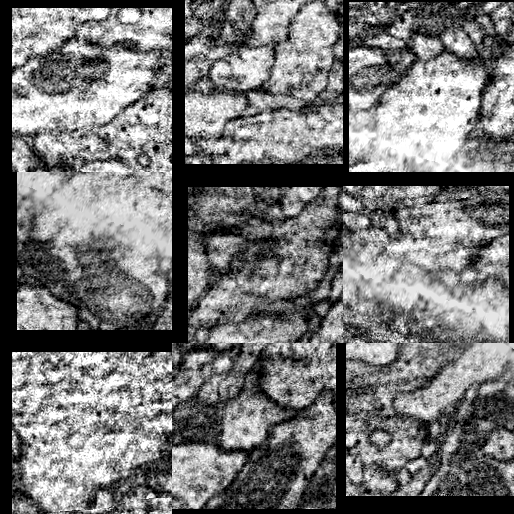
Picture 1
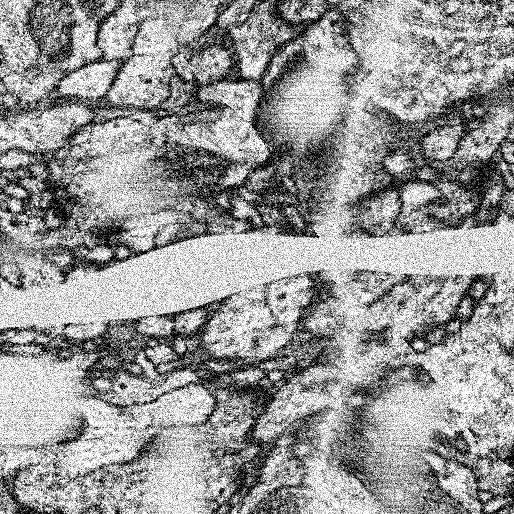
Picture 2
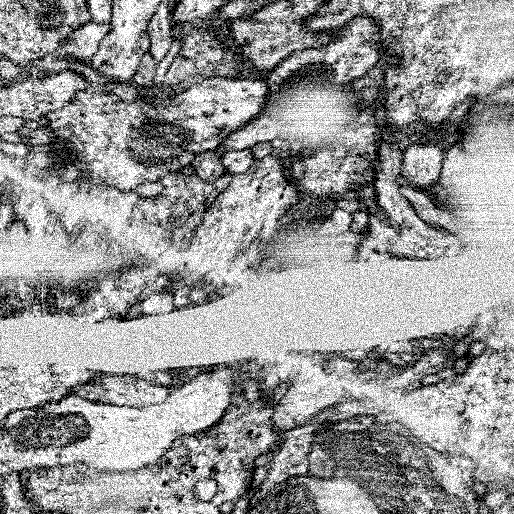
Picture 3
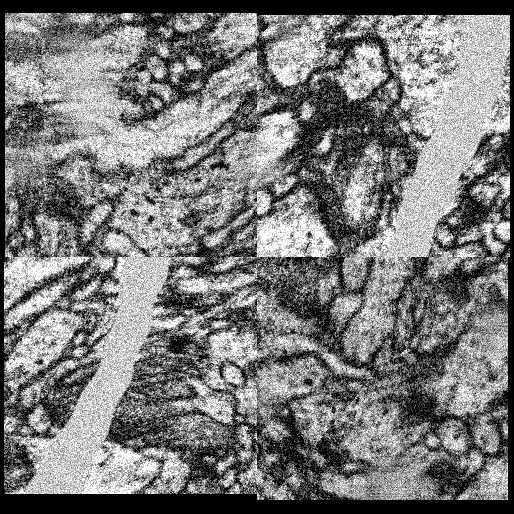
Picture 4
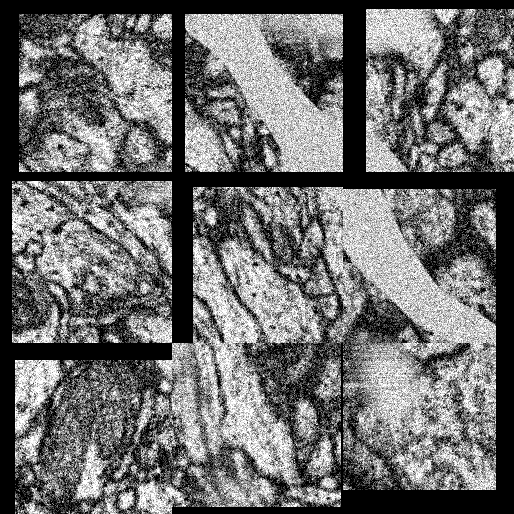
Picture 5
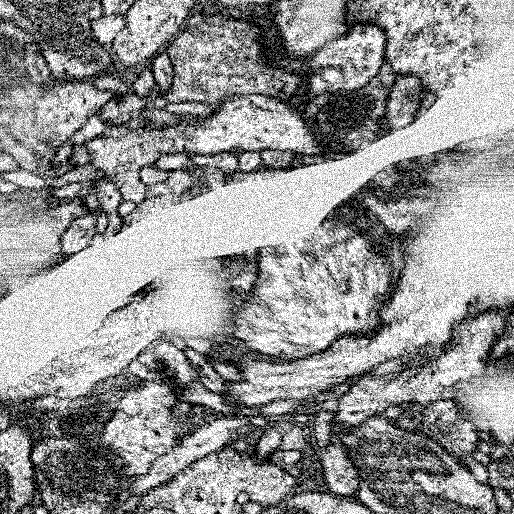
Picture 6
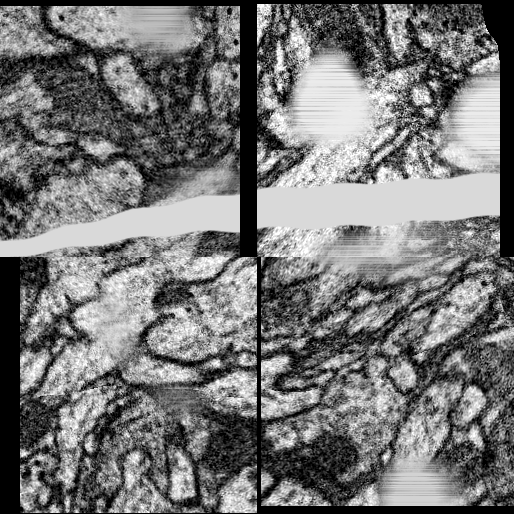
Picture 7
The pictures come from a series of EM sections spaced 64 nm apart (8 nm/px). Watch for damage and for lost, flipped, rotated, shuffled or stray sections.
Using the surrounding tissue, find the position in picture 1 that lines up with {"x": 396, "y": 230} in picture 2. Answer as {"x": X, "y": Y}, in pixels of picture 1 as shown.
{"x": 250, "y": 281}

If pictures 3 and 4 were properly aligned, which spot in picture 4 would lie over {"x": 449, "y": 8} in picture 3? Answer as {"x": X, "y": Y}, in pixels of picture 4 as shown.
{"x": 439, "y": 46}

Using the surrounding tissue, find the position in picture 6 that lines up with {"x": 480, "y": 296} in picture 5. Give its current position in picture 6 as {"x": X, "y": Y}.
{"x": 302, "y": 24}

